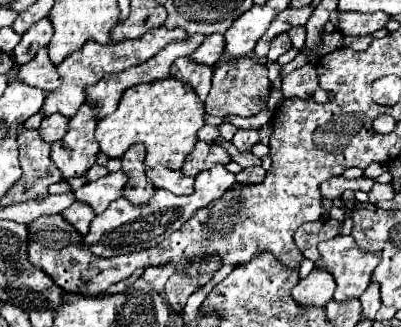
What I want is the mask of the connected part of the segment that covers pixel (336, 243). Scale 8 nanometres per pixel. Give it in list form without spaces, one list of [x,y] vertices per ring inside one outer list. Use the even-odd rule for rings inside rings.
[[[337,235],[319,243],[319,253],[321,259],[315,265],[335,277],[337,289],[333,299],[337,301],[359,297],[371,283],[371,275],[379,261],[377,255],[361,251],[351,235]]]

